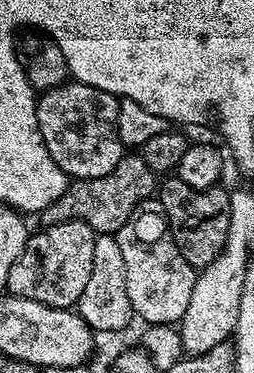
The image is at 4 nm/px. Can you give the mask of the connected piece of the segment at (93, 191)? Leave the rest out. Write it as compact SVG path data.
M127 152L117 164L117 168L113 168L113 172L96 178L72 181L65 188L65 192L61 192L57 200L53 200L53 204L49 204L41 211L41 219L43 218L41 222L43 226L52 226L65 220L81 220L89 224L89 228L93 228L96 235L116 235L125 224L125 220L129 220L129 216L133 216L136 208L142 202L148 201L156 190L157 175L149 168L142 153Z

